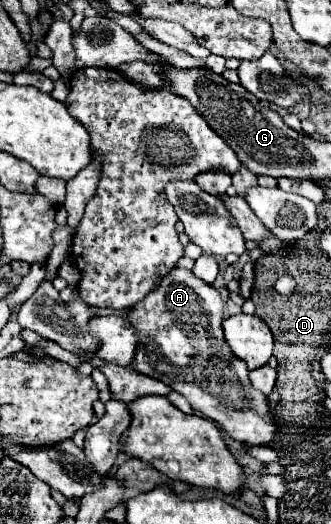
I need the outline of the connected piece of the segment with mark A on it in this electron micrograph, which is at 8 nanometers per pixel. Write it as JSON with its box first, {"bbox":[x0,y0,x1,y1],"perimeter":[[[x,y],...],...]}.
{"bbox":[129,269,277,447],"perimeter":[[[173,269],[173,273],[169,273],[169,277],[165,277],[165,281],[161,281],[161,285],[149,293],[145,301],[141,301],[141,305],[135,305],[129,311],[129,321],[139,337],[139,347],[131,367],[181,393],[191,403],[195,413],[217,423],[231,439],[249,447],[271,447],[277,441],[277,419],[267,405],[267,397],[253,389],[247,375],[247,365],[237,361],[225,345],[225,337],[221,335],[223,307],[225,303],[215,287],[203,283],[187,269]]]}

